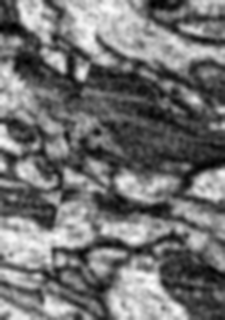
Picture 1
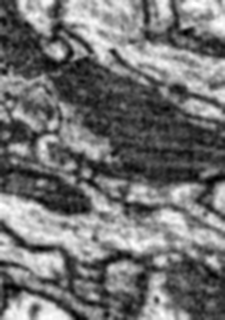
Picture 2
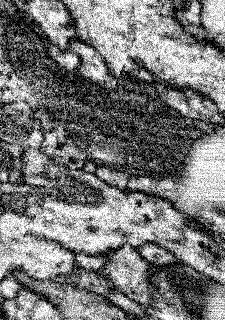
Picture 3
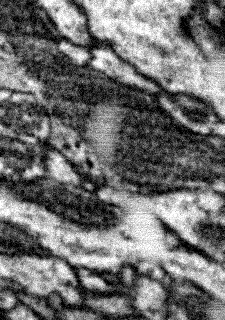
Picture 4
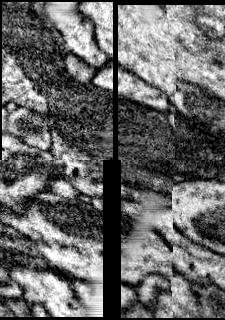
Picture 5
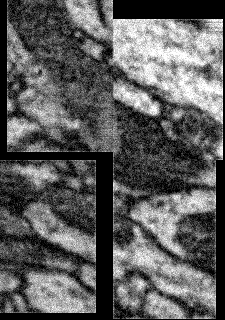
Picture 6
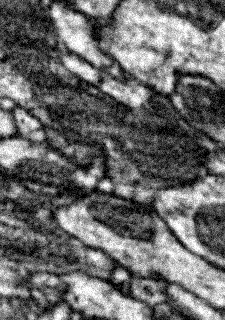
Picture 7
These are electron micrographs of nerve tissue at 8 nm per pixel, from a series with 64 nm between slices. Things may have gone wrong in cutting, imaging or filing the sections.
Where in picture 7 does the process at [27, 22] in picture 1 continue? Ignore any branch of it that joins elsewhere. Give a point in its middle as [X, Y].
[73, 28]

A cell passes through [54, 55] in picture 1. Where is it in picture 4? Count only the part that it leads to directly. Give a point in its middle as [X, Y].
[80, 56]

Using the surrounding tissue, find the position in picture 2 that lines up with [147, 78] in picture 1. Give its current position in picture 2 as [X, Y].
[154, 91]

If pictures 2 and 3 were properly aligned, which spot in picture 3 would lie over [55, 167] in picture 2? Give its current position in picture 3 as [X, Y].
[38, 181]

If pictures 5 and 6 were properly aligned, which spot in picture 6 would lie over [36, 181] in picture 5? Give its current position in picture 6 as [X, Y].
[31, 164]

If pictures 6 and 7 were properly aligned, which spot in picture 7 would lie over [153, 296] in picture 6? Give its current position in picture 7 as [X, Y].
[172, 287]

